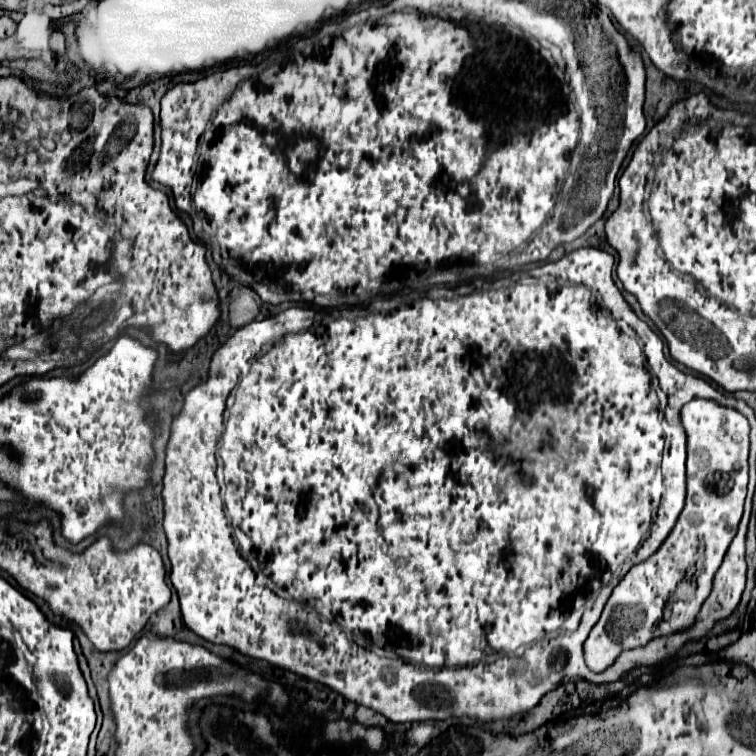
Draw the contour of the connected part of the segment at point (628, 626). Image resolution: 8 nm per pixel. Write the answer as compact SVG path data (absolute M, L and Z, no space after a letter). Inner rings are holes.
M695 398L681 408L681 422L687 432L685 508L665 544L649 560L633 566L615 586L599 622L583 646L585 664L591 672L605 672L623 650L641 648L653 638L691 628L737 532L749 480L751 428L747 418L715 400ZM681 582L685 582L685 586L681 586Z

